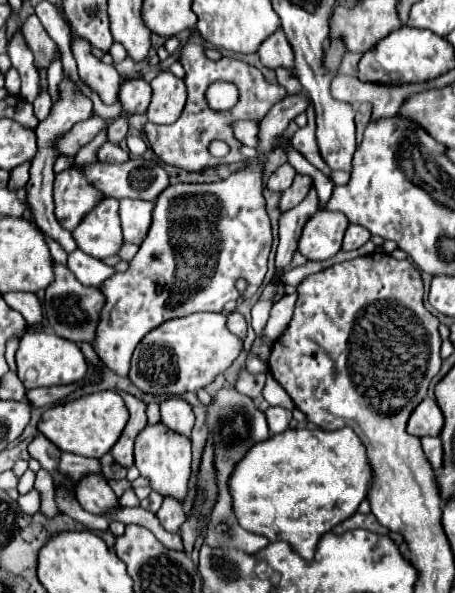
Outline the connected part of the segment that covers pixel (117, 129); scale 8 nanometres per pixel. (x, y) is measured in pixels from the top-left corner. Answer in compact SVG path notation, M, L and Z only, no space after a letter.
M115 121L109 129L107 129L107 141L113 145L119 145L127 135L127 121Z

